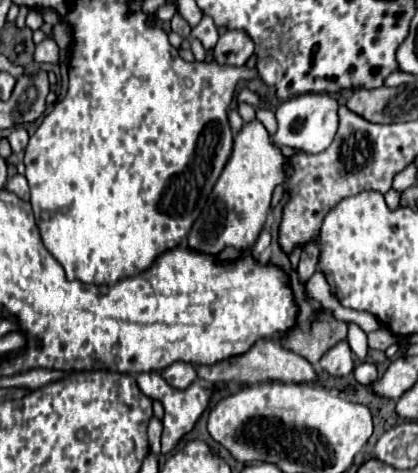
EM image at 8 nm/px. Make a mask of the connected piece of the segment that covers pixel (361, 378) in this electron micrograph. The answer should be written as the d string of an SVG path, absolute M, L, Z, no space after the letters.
M359 364L357 368L355 368L355 380L359 382L359 384L363 384L363 386L373 386L375 384L375 380L377 380L377 368L373 366L373 364Z

